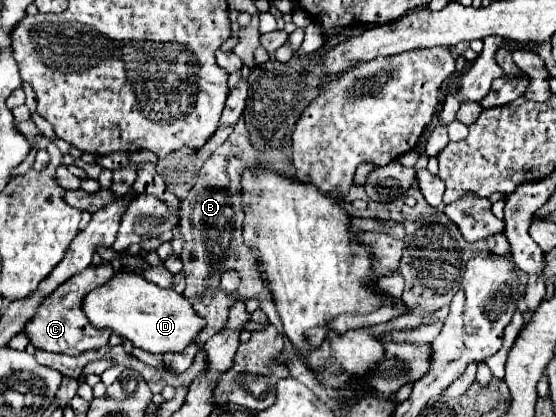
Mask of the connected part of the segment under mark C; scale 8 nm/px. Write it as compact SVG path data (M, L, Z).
M104 262L100 268L88 266L84 272L72 276L72 280L66 280L64 284L60 284L60 288L56 288L56 292L52 292L52 296L44 298L40 302L40 308L36 308L36 316L32 316L32 320L28 320L28 324L24 326L24 334L28 336L30 344L34 344L36 348L48 350L48 352L64 352L70 356L78 356L86 350L98 350L102 346L108 344L110 332L108 330L96 330L92 328L92 324L88 324L80 302L86 296L88 290L96 288L96 284L104 284L106 280L110 280L114 274L112 264Z

